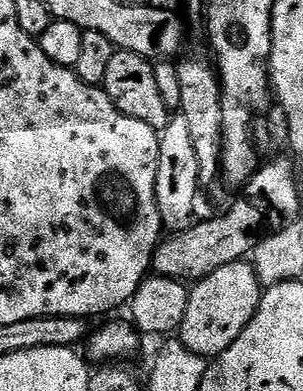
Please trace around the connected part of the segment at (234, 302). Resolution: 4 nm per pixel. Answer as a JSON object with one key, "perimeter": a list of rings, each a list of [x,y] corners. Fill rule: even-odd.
{"perimeter":[[[249,260],[228,263],[212,271],[190,289],[188,311],[184,311],[180,330],[180,340],[184,347],[205,359],[213,359],[228,351],[240,331],[248,327],[252,315],[256,315],[263,292],[264,286],[258,281]]]}

